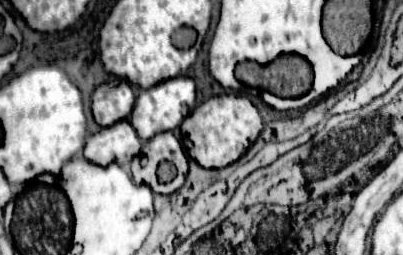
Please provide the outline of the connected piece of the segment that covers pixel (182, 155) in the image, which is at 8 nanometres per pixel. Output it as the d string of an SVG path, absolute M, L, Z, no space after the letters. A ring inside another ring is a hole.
M160 132L152 140L148 140L140 154L132 160L132 178L136 184L148 184L158 194L172 194L176 192L188 174L188 156L180 144L180 140L174 136L174 132ZM162 160L172 162L178 168L178 176L168 182L160 184L156 180L156 168Z

